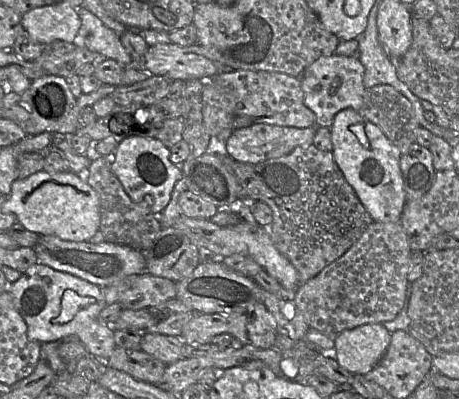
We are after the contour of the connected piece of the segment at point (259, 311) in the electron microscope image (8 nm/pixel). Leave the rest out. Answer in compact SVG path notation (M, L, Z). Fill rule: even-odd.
M257 303L246 312L246 329L250 344L261 349L274 348L276 320L263 304Z

